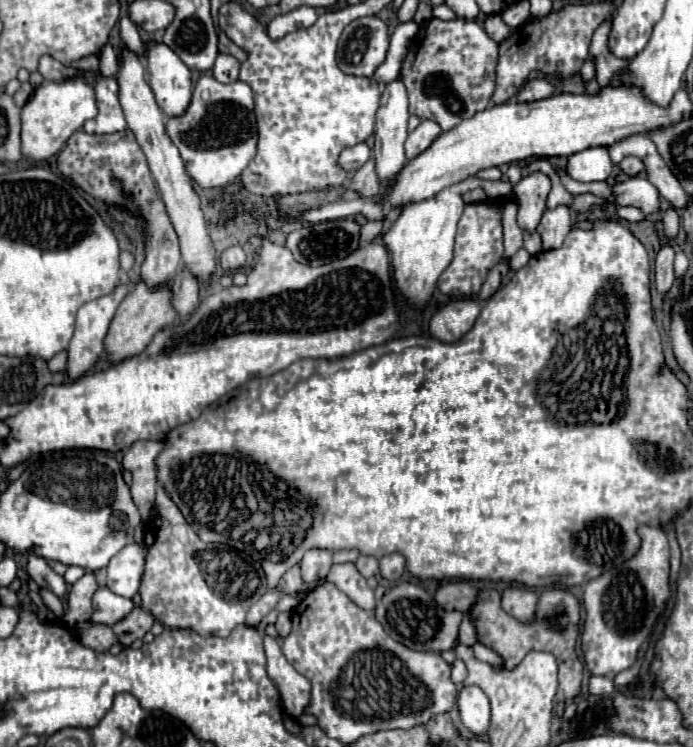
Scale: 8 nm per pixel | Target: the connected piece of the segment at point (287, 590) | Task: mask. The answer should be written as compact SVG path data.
M293 566L293 568L287 570L285 576L281 578L281 582L279 582L279 590L281 590L283 594L293 594L293 592L301 590L303 584L305 584L305 582L303 582L303 578L301 578L299 566Z

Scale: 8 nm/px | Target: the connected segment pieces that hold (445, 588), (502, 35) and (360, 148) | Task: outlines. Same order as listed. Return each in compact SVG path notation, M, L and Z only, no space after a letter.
M445 582L439 586L435 592L435 602L439 606L445 606L445 610L459 610L459 612L469 612L473 602L475 602L477 588L469 582Z
M493 14L493 16L487 16L485 20L485 32L495 40L495 42L503 42L511 32L513 28L507 26L499 14Z
M363 142L363 144L357 144L357 146L351 146L351 148L345 148L339 158L337 158L337 164L345 170L345 172L353 172L353 170L359 170L367 158L371 156L371 150L369 146Z

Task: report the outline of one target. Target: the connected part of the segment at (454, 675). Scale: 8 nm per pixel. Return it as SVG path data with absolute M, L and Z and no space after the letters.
M455 660L455 662L451 664L451 680L453 680L453 684L461 686L465 678L467 678L467 668L465 668L465 664L463 664L461 660Z

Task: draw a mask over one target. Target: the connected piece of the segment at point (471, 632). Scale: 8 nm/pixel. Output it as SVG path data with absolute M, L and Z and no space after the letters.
M465 614L463 622L461 622L461 628L459 628L459 638L457 638L461 644L465 646L473 646L477 642L477 634L475 634L475 626L469 618L469 614Z

